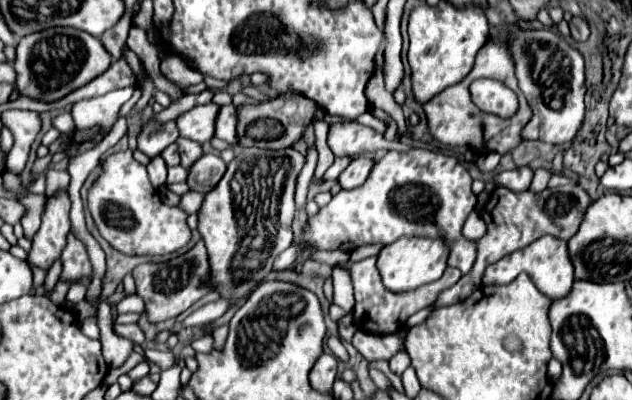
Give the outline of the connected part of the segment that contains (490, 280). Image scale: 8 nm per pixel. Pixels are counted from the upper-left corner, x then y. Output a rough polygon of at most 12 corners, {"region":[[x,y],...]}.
{"region":[[552,235],[502,257],[482,285],[528,273],[552,299],[570,293],[574,269],[566,241]]}

